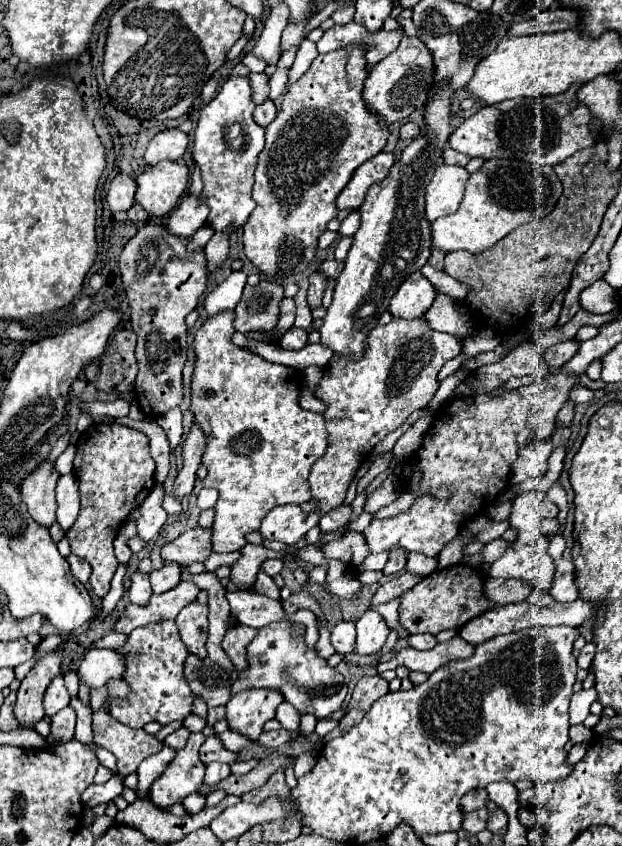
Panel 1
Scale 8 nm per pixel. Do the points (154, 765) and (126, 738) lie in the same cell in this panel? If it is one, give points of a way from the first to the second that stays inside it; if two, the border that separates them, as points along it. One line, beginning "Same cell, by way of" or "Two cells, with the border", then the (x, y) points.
Two cells, with the border (136, 772), (138, 766), (142, 761), (150, 757), (151, 755), (159, 753), (163, 749), (163, 746), (165, 744)

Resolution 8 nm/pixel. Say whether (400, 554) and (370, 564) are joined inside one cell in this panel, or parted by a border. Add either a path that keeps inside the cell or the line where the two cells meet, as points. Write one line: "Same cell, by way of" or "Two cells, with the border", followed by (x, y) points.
Two cells, with the border (382, 572), (382, 569), (384, 569), (386, 563), (388, 562), (389, 552)

